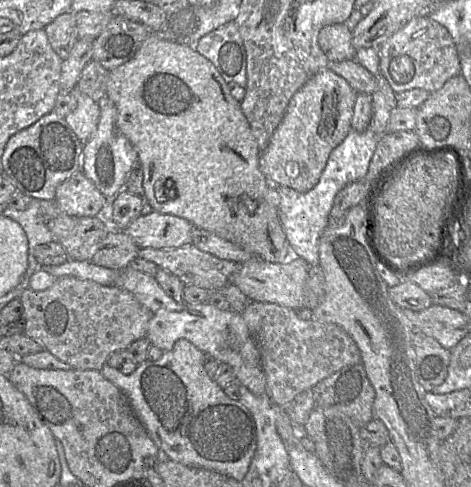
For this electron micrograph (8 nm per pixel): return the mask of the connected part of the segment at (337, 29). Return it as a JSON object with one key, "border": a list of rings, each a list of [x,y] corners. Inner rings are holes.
{"border":[[[345,24],[323,27],[318,33],[318,44],[330,63],[355,58],[356,49],[352,43],[352,31]]]}

